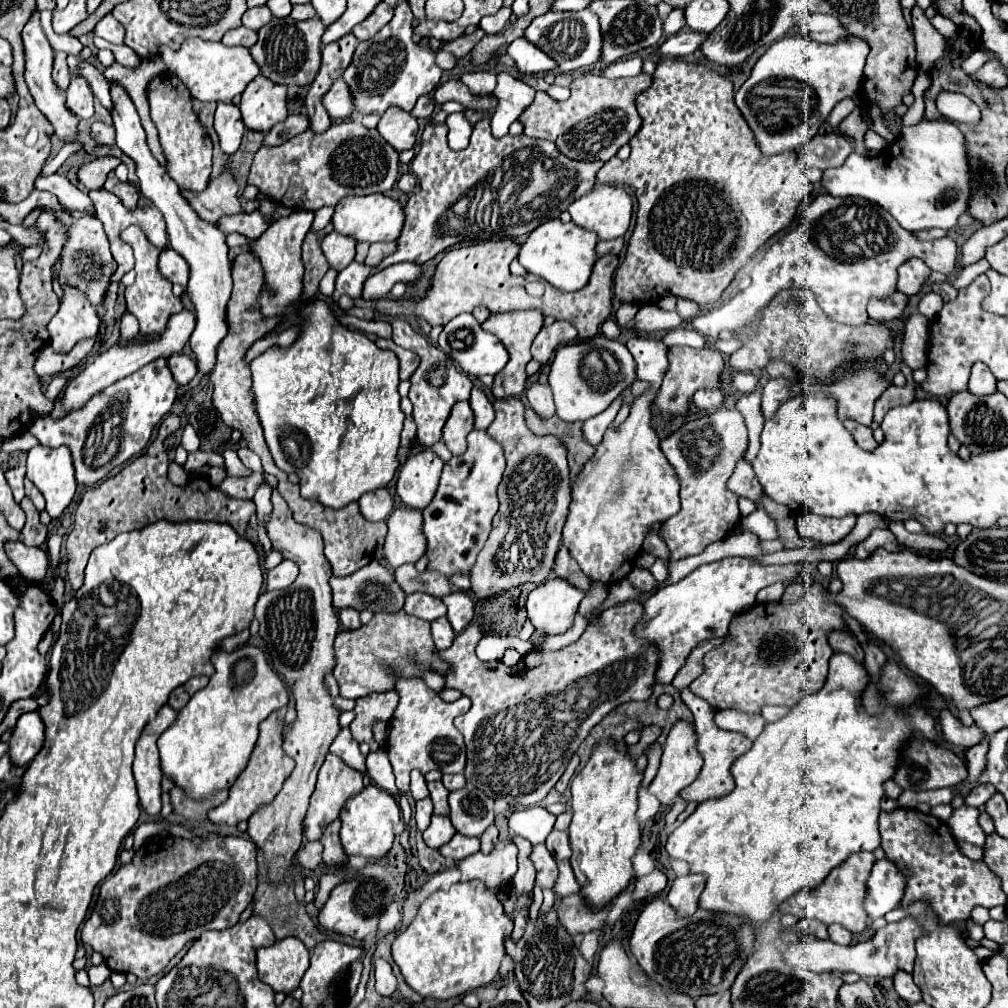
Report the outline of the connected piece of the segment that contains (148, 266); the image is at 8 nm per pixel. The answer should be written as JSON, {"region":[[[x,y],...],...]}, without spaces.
{"region":[[[129,226],[127,230],[123,230],[121,238],[133,246],[133,252],[135,252],[135,272],[137,272],[137,278],[131,286],[125,288],[125,300],[127,300],[127,308],[135,314],[135,318],[139,320],[139,336],[155,336],[155,334],[161,334],[163,332],[163,326],[167,324],[167,318],[171,314],[175,314],[175,310],[181,310],[183,304],[181,304],[181,298],[175,298],[171,288],[173,284],[169,280],[165,280],[161,274],[159,274],[159,254],[163,248],[157,248],[153,246],[145,232],[141,230],[141,226]]]}

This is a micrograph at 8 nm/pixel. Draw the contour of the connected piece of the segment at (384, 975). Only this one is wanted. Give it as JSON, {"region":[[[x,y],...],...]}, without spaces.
{"region":[[[375,960],[375,988],[381,996],[391,996],[397,988],[397,978],[385,960]]]}

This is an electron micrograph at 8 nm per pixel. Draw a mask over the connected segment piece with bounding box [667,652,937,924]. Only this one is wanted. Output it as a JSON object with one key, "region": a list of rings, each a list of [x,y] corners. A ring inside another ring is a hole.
{"region":[[[833,654],[823,688],[791,708],[781,720],[767,724],[753,742],[753,748],[735,760],[731,768],[735,778],[733,792],[699,804],[671,834],[667,842],[669,856],[687,860],[691,872],[707,876],[707,886],[699,898],[701,908],[739,914],[751,924],[765,922],[783,900],[801,890],[817,888],[853,852],[873,852],[879,846],[877,820],[881,812],[879,804],[885,798],[883,784],[893,778],[901,750],[907,748],[909,740],[925,738],[937,744],[937,728],[933,716],[917,704],[929,688],[905,674],[895,660],[887,660],[881,668],[877,686],[889,708],[879,716],[869,716],[859,706],[859,698],[869,684],[867,678],[861,662],[855,662],[847,654]]]}

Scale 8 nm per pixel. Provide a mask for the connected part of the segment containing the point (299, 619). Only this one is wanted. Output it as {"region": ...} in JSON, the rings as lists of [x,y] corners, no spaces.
{"region":[[[271,488],[273,510],[265,520],[265,532],[277,552],[283,558],[293,560],[299,566],[297,580],[277,592],[265,592],[257,600],[255,618],[259,620],[259,636],[267,644],[267,652],[273,668],[281,674],[281,678],[289,684],[295,702],[297,702],[297,718],[293,724],[285,724],[283,732],[283,750],[295,760],[295,770],[285,780],[281,792],[275,796],[275,802],[259,808],[249,818],[249,838],[263,848],[269,860],[269,878],[279,882],[291,870],[293,854],[301,848],[303,842],[303,816],[309,806],[309,798],[315,790],[317,772],[329,752],[331,742],[339,734],[339,714],[341,710],[335,706],[333,696],[325,684],[325,676],[335,668],[335,636],[339,632],[337,610],[331,604],[331,586],[329,578],[333,576],[331,564],[323,554],[321,534],[305,524],[293,520],[293,512],[287,502],[279,494],[277,488]]]}

